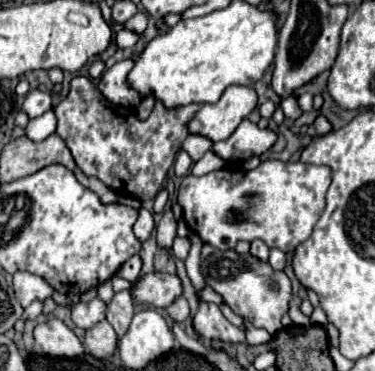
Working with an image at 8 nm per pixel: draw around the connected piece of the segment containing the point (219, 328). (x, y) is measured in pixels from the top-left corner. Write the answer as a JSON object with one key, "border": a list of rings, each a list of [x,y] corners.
{"border":[[[200,302],[194,316],[194,328],[202,334],[204,340],[226,340],[226,342],[244,342],[244,332],[230,324],[220,308],[210,302]]]}

